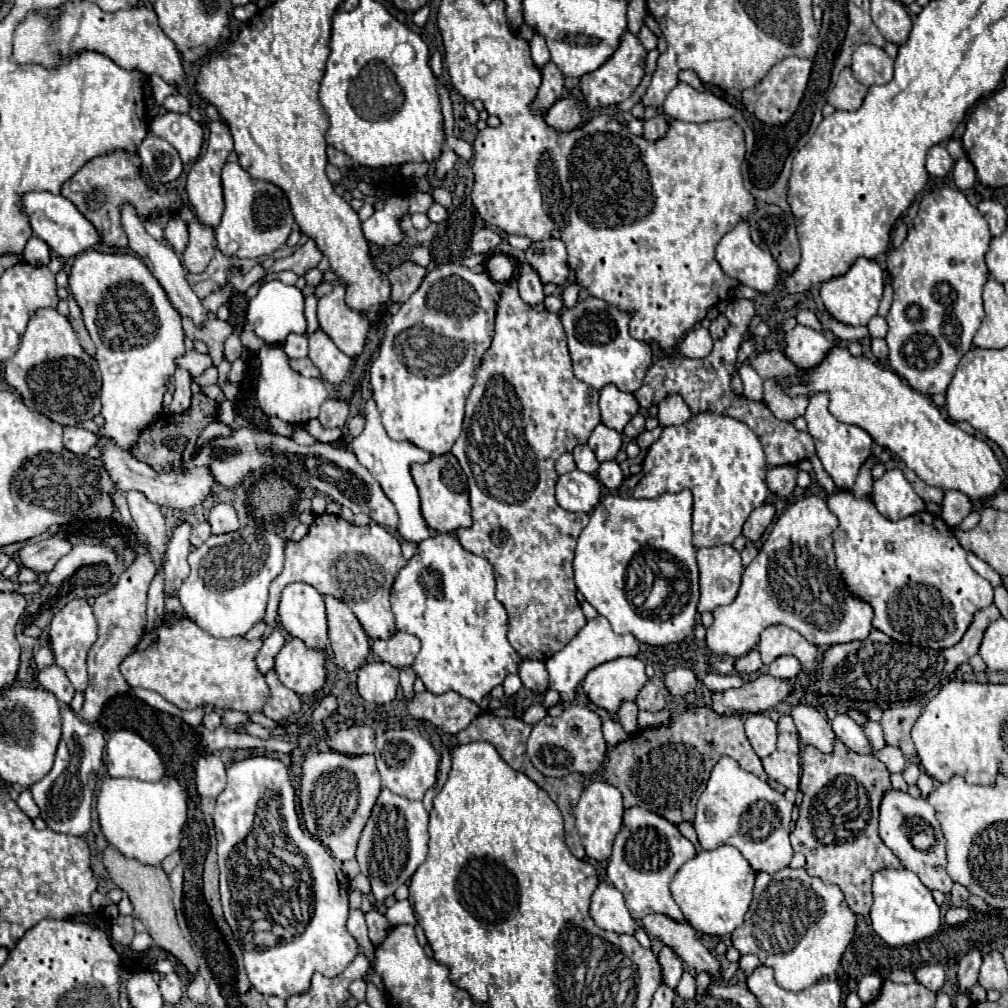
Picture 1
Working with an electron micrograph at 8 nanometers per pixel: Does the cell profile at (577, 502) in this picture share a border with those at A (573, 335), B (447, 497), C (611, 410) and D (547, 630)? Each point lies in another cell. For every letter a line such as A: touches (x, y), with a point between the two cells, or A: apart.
A: apart
B: apart
C: apart
D: touches (560, 505)

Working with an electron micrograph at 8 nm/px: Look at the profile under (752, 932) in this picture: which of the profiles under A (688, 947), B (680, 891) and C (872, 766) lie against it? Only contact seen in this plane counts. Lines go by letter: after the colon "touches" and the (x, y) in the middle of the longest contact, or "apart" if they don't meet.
A: apart
B: touches (747, 908)
C: touches (835, 885)

